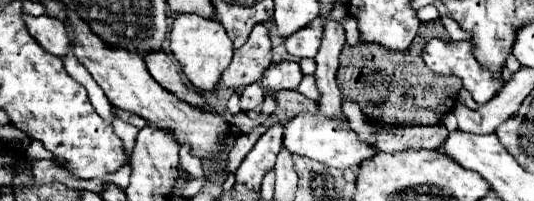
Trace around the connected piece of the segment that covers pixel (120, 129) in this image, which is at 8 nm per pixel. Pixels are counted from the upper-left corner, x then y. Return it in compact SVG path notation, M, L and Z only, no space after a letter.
M113 107L113 127L115 127L115 133L123 139L125 147L127 147L127 153L131 153L131 147L135 147L135 135L139 133L137 127L129 125L129 123L123 123L117 113L115 113L115 107Z

